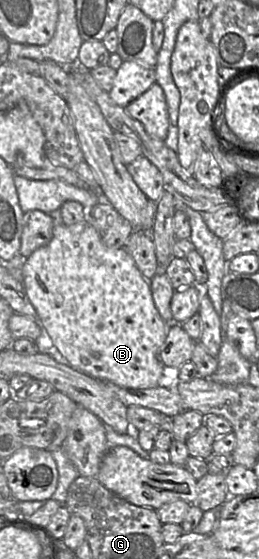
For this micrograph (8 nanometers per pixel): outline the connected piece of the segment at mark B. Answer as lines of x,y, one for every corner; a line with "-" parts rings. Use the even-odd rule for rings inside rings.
87,220
73,225
56,221
49,243
26,258
21,282
38,314
43,336
50,339
69,366
102,382
128,389
153,388
166,383
167,370
158,354
166,339
168,324
155,306
150,283
127,250
105,245

